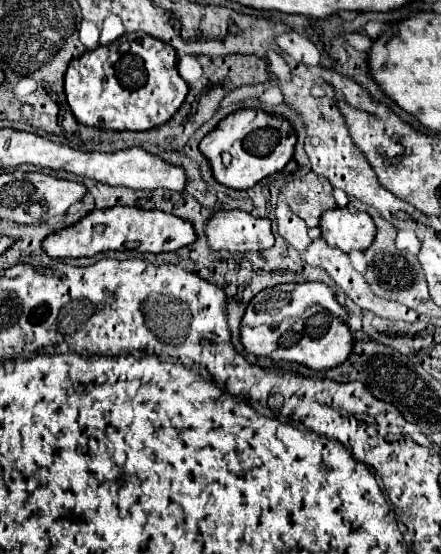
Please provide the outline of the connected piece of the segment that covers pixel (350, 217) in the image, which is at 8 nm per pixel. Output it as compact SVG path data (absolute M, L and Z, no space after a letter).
M348 208L326 210L320 216L318 226L326 244L332 248L340 248L342 252L366 250L376 236L376 226L372 218L366 212L350 212Z

